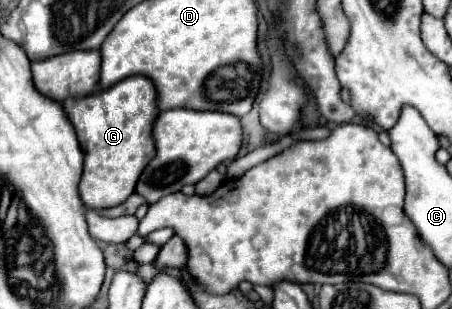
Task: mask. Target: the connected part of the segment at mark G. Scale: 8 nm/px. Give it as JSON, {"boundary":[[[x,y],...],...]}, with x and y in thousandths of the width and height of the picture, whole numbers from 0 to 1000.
{"boundary":[[[288,246],[212,304],[181,311],[181,317],[146,317],[137,337],[168,414],[173,460],[186,492],[186,563],[177,583],[177,641],[186,667],[226,680],[226,673],[270,660],[296,621],[314,544],[327,537],[327,524],[345,492],[336,414],[354,356],[350,356],[350,298],[341,291],[341,265],[332,265],[332,252],[323,246]]]}

